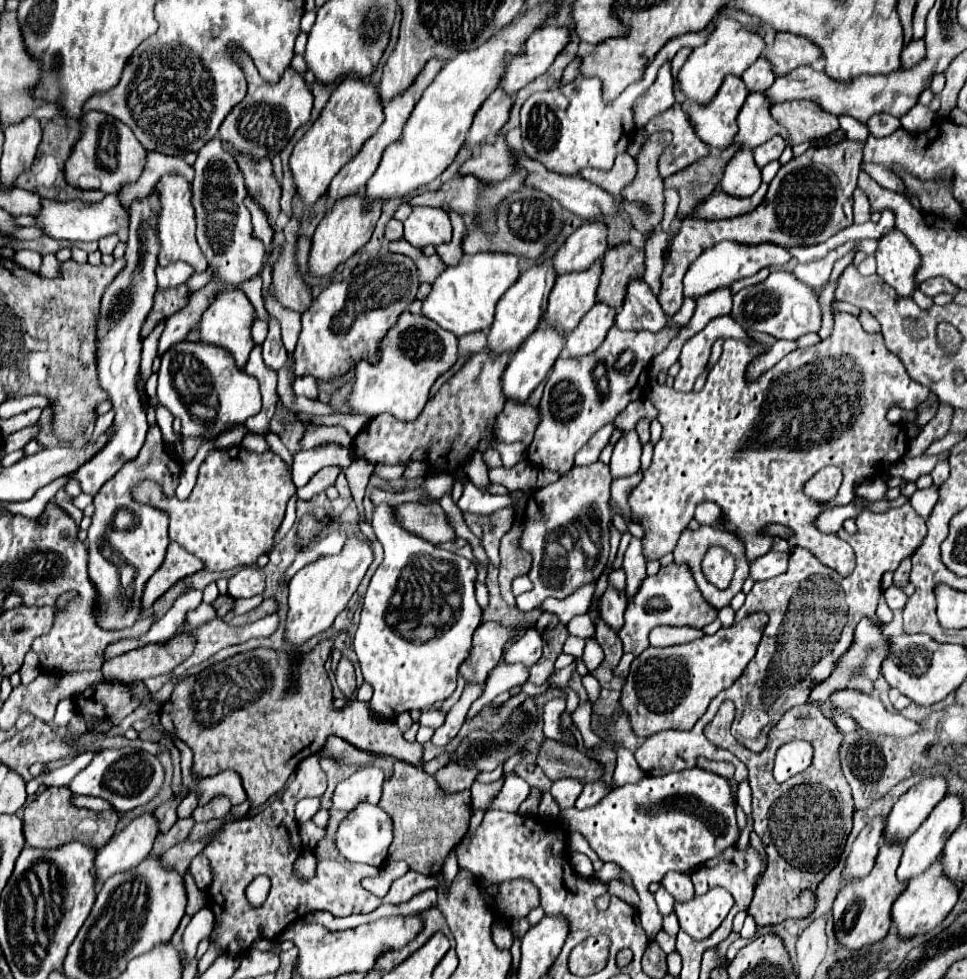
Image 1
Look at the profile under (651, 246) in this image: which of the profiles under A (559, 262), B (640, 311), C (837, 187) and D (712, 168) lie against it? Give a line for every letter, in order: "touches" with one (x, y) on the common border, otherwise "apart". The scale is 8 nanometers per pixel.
A: apart
B: touches (648, 286)
C: touches (663, 267)
D: touches (665, 230)

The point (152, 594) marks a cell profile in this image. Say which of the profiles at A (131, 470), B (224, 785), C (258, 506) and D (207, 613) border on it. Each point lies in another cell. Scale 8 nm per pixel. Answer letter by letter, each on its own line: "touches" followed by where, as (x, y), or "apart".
A: touches (152, 575)
B: apart
C: touches (189, 552)
D: apart

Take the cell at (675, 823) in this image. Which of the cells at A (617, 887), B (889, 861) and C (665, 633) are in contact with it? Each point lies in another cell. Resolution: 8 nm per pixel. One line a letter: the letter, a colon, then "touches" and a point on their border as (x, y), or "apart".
A: touches (638, 895)
B: apart
C: apart

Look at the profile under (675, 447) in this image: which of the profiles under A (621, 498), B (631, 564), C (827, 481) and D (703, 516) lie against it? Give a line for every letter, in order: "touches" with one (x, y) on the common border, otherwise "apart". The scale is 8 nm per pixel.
A: touches (634, 489)
B: touches (641, 551)
C: touches (818, 471)
D: touches (714, 503)

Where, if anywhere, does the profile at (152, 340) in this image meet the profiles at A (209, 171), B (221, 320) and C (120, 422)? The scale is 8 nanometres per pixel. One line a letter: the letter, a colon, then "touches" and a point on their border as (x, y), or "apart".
A: touches (160, 337)
B: apart
C: touches (140, 354)

